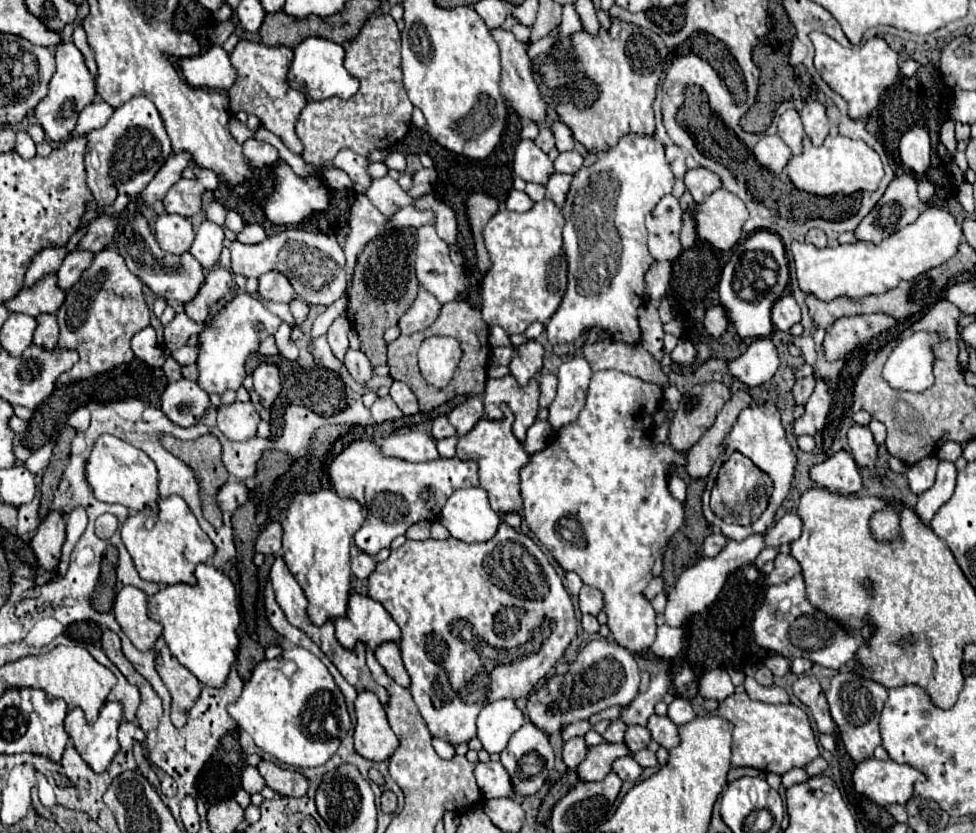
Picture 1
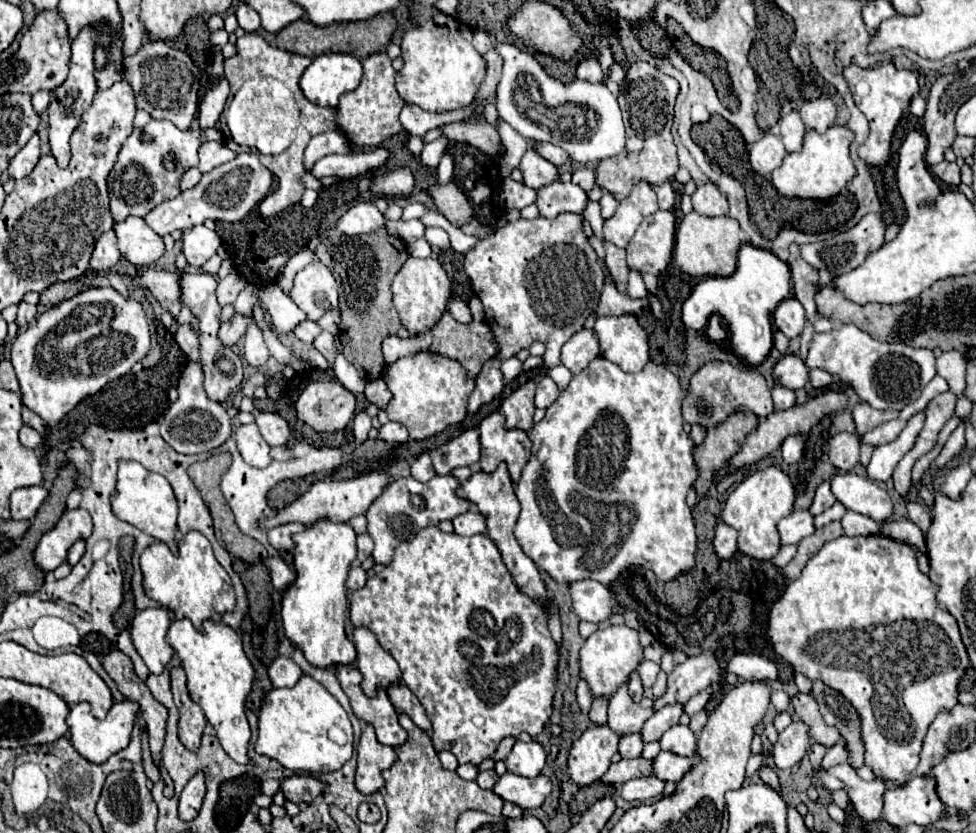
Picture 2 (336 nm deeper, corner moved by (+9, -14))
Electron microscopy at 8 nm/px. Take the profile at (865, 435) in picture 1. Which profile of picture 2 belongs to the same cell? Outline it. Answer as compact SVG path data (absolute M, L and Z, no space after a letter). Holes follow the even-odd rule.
M839 432L829 442L829 460L835 468L849 472L859 464L859 438L849 432Z

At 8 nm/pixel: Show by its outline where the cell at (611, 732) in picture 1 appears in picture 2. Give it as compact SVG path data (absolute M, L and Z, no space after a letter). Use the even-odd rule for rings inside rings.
M627 734L619 742L619 754L623 758L639 758L643 752L643 738L641 734Z

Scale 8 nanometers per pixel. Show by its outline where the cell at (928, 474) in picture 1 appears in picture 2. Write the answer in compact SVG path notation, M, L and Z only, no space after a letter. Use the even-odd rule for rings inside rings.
M917 500L907 502L907 512L909 512L909 520L913 520L923 532L929 530L929 526L931 526L931 514L927 512L927 508L921 502L917 502Z

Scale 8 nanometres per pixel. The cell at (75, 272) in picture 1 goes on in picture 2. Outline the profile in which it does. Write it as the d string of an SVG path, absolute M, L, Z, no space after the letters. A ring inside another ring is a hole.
M113 230L105 232L95 244L95 250L93 250L93 256L91 256L91 268L107 272L119 260L121 260L121 252L117 248L117 236L115 236Z

